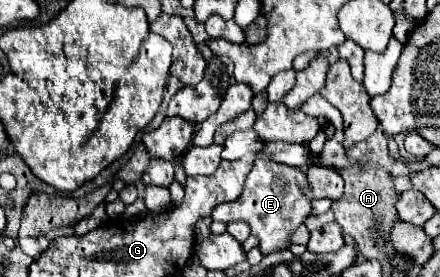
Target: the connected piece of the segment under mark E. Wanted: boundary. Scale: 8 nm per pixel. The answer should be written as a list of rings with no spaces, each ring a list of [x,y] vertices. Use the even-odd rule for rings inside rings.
[[[262,155],[256,159],[256,163],[246,179],[242,195],[236,201],[214,207],[212,219],[222,221],[222,223],[248,221],[256,229],[264,227],[264,243],[258,245],[264,255],[280,251],[280,249],[288,249],[290,233],[300,223],[304,223],[304,219],[310,215],[310,199],[304,197],[304,193],[302,193],[302,187],[306,187],[306,185],[308,185],[306,175],[300,169],[270,161],[266,155]]]

